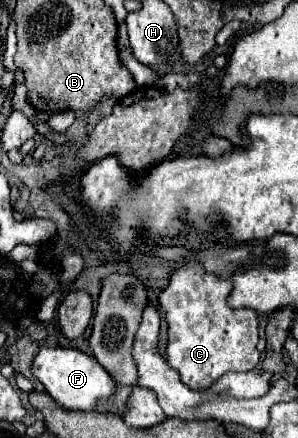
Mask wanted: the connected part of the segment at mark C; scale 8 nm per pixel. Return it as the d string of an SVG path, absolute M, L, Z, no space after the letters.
M187 264L181 270L173 274L169 280L169 286L159 296L159 302L165 310L167 324L169 324L169 344L167 344L167 360L169 364L179 372L181 380L189 388L209 388L213 382L217 382L223 374L235 370L235 372L249 372L259 362L257 352L257 314L253 310L233 310L227 306L227 296L231 292L231 282L223 282L215 278L213 274L207 274L199 264Z

